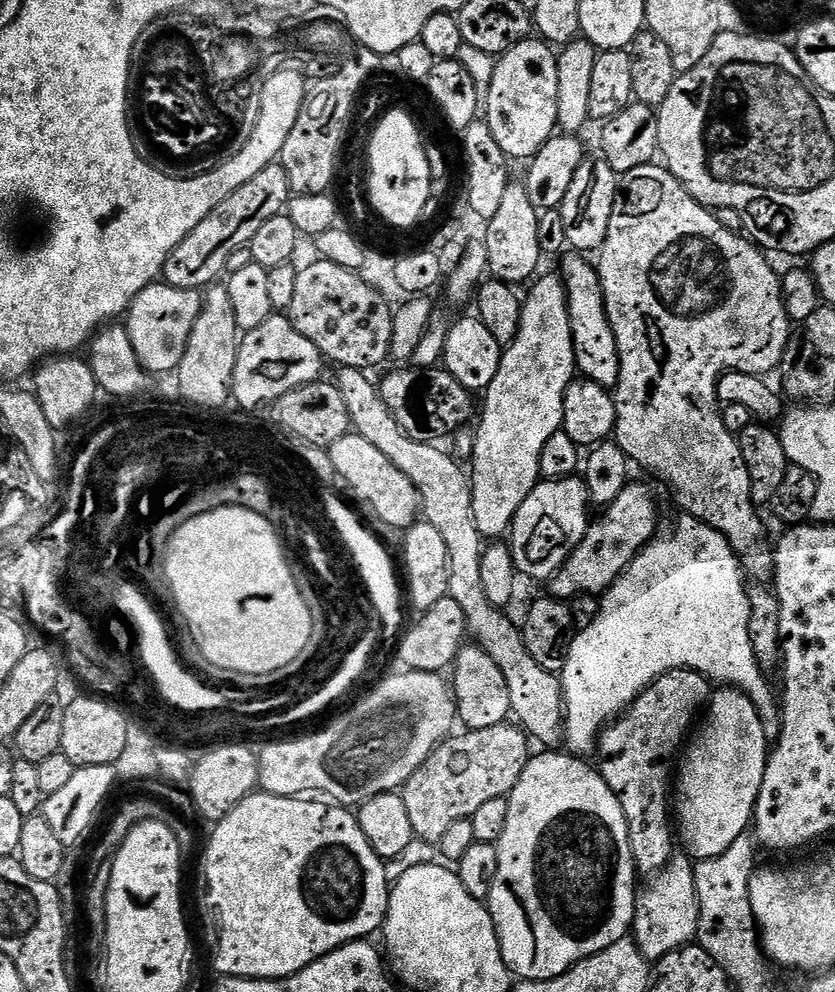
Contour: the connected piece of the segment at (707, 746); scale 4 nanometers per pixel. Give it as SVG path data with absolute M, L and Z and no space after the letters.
M724 686L721 689L721 692L720 689L713 691L695 729L696 737L694 732L687 741L674 776L674 824L678 829L678 840L684 843L683 851L696 862L716 860L724 851L729 850L736 838L749 831L768 765L770 741L766 738L766 730L762 730L762 721L758 719L754 702L738 688Z

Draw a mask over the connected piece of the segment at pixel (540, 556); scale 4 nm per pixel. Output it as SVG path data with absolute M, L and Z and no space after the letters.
M579 475L567 476L564 480L541 479L526 502L518 506L518 514L512 520L510 547L517 573L532 580L551 581L582 542L590 523L588 508L588 487Z

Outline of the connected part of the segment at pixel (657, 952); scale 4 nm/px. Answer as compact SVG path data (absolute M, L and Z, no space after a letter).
M673 855L667 867L657 873L645 889L643 887L637 893L632 939L640 953L650 962L660 960L676 949L685 948L696 939L699 902L694 867L693 861L687 855Z

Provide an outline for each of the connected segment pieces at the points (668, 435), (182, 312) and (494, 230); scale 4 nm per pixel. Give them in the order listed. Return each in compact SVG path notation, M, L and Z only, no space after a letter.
M656 162L638 166L638 170L630 170L619 177L614 210L610 214L610 226L606 230L604 245L598 249L599 256L598 267L604 291L604 309L620 351L620 381L614 389L617 415L614 443L628 455L633 465L641 464L650 475L657 476L662 483L668 484L677 506L681 508L679 510L681 513L693 516L695 520L702 521L706 526L718 530L718 534L725 536L739 556L743 571L753 581L771 581L774 576L774 552L769 545L768 548L764 545L764 524L756 513L759 511L757 505L753 504L750 494L750 470L746 470L739 439L733 432L724 428L722 405L716 396L716 384L726 370L744 372L747 376L763 377L768 374L764 372L775 373L779 369L780 362L784 359L784 351L788 348L788 341L794 332L793 321L788 319L782 302L781 277L778 272L776 276L771 262L767 260L769 257L753 244L751 239L745 238L739 232L726 230L725 226L718 222L716 215L698 203L667 167Z
M163 282L146 286L146 290L132 299L126 313L126 327L134 354L138 354L138 362L145 372L175 373L182 362L182 354L186 354L190 330L194 328L203 305L204 297L197 289L175 288Z
M509 182L498 214L494 214L494 218L486 222L488 233L483 233L482 236L488 255L488 272L495 279L503 280L505 284L520 286L523 280L531 281L541 271L539 268L542 253L538 246L539 217L540 212L534 206L534 202L530 202L530 194L524 189L523 183Z

